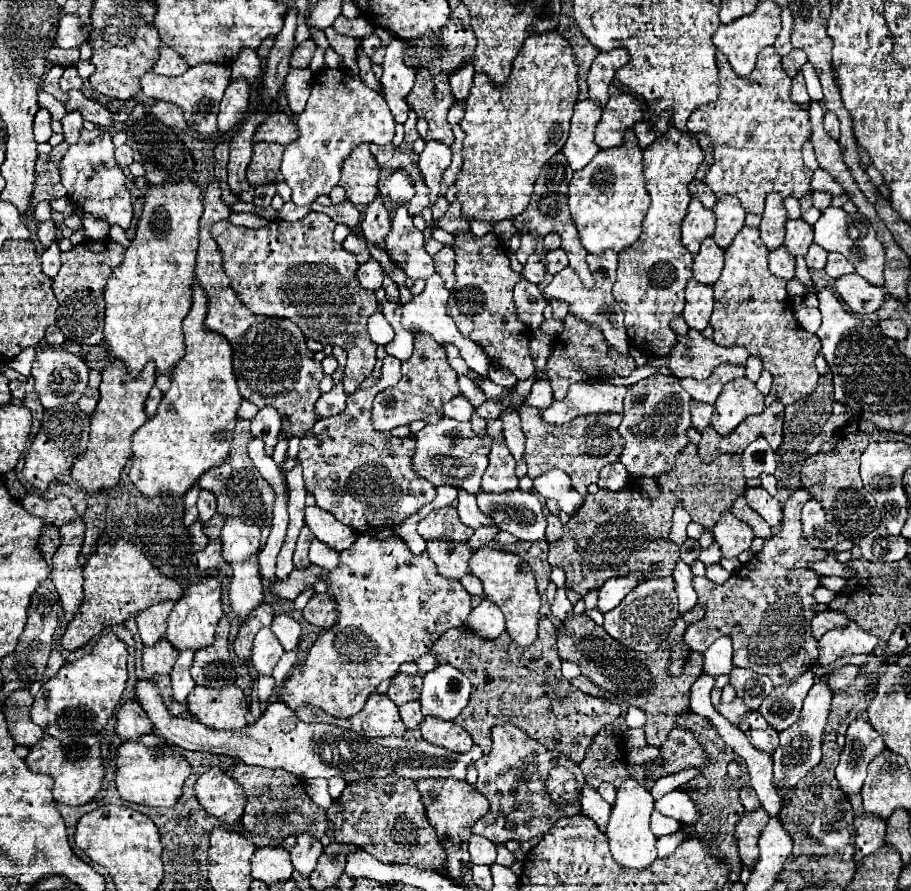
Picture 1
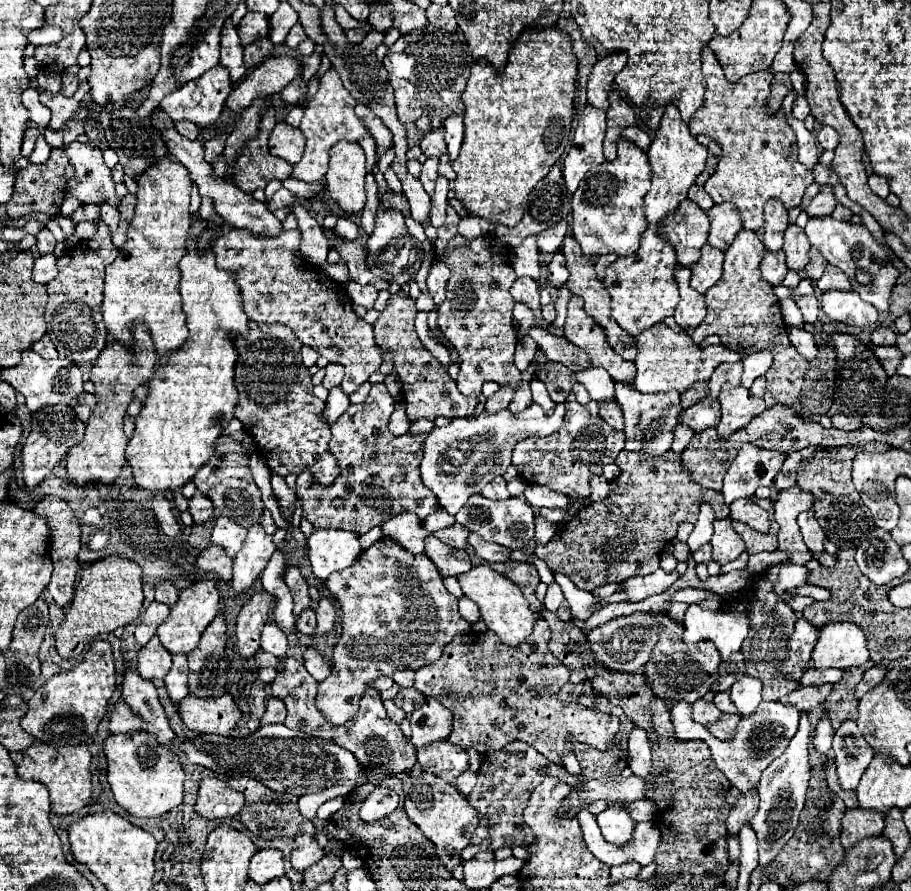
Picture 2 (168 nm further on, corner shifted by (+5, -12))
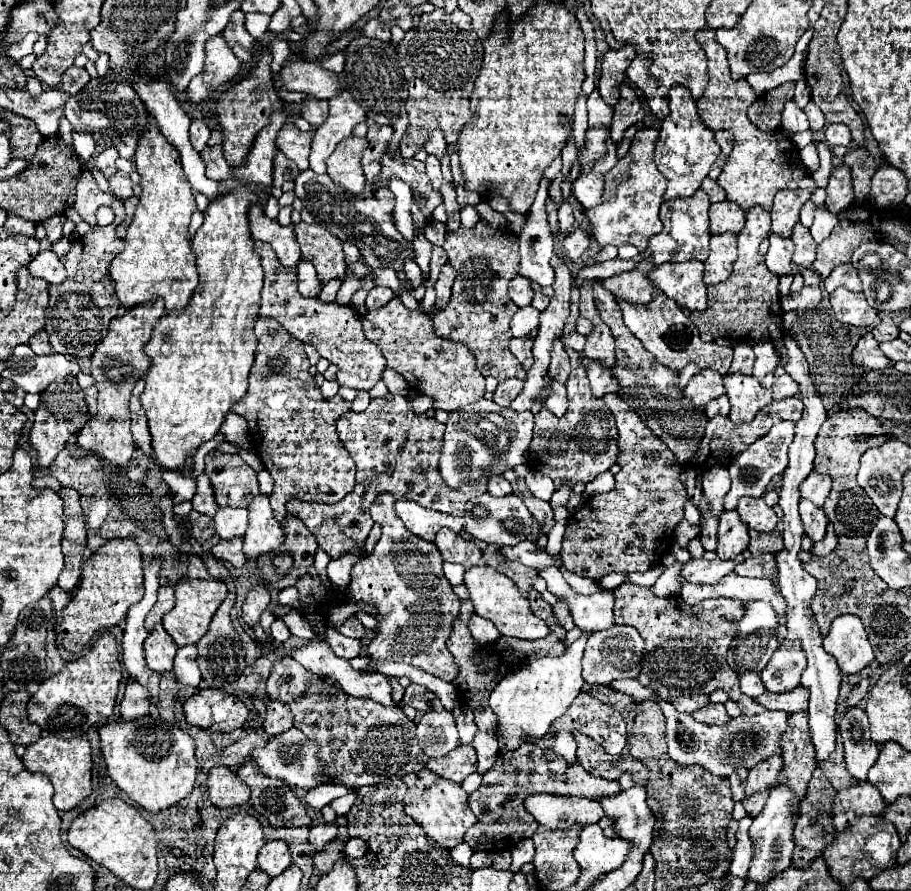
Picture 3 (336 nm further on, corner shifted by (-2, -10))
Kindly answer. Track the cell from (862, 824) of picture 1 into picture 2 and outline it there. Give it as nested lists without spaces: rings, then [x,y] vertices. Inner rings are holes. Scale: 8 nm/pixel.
[[[850,809],[842,817],[842,845],[846,851],[854,849],[860,841],[880,837],[884,829],[884,821],[876,811]]]

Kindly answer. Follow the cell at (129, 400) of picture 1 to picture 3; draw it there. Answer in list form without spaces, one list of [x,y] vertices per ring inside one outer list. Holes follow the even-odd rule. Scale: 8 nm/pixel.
[[[163,299],[147,301],[143,305],[135,305],[125,309],[125,313],[117,315],[109,323],[107,337],[97,345],[91,357],[91,375],[99,389],[97,397],[97,415],[91,417],[81,431],[79,447],[89,449],[91,453],[113,461],[115,465],[127,465],[135,451],[135,443],[129,429],[129,397],[139,379],[145,377],[149,369],[149,357],[143,347],[151,339],[151,329],[165,313]]]

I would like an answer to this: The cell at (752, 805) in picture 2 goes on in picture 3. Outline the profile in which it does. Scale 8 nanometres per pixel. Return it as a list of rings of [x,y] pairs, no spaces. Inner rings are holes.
[[[775,753],[773,757],[769,757],[767,761],[757,763],[747,777],[747,787],[745,787],[745,795],[749,797],[751,793],[757,793],[759,789],[767,789],[775,785],[775,777],[779,775],[779,769],[783,767],[783,757],[781,753]]]

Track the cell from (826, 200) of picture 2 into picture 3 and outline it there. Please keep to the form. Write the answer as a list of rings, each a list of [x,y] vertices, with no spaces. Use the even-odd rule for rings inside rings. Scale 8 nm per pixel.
[[[839,165],[833,169],[827,185],[827,209],[833,213],[839,213],[845,209],[845,205],[851,205],[855,199],[853,195],[853,179],[851,179],[851,169],[847,165]]]

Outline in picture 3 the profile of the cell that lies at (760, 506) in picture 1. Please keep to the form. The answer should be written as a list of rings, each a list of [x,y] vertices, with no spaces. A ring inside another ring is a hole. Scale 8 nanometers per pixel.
[[[743,497],[737,505],[737,513],[741,521],[755,531],[761,533],[771,533],[775,531],[777,525],[777,515],[775,511],[763,501],[763,499],[753,499],[753,497]]]

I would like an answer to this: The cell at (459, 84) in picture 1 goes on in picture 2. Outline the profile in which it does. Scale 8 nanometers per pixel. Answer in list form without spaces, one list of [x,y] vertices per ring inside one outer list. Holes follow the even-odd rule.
[[[452,113],[450,117],[444,119],[444,131],[446,131],[446,145],[448,145],[448,155],[450,161],[456,159],[462,139],[464,139],[464,121],[462,113]]]

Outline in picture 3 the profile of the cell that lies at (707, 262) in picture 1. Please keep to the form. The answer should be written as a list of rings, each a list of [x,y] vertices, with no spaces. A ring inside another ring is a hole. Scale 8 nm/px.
[[[735,233],[711,235],[709,257],[705,261],[705,271],[703,271],[705,285],[715,285],[725,281],[731,275],[735,259],[737,259],[737,235]]]

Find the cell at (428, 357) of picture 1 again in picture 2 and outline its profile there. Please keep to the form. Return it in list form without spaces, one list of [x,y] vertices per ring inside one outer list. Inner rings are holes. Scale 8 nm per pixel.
[[[392,295],[386,309],[380,313],[378,321],[374,323],[374,335],[376,335],[376,345],[386,351],[394,351],[394,369],[402,381],[402,395],[406,401],[406,415],[410,423],[418,419],[430,419],[434,421],[436,417],[464,417],[474,411],[478,405],[478,399],[466,399],[454,379],[442,369],[442,365],[432,357],[432,353],[420,343],[416,329],[414,329],[414,319],[416,319],[416,301],[410,297],[400,297]]]

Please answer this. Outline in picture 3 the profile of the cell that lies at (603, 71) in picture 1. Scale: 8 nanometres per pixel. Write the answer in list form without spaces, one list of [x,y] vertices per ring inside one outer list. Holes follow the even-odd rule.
[[[625,45],[621,49],[609,49],[605,53],[597,89],[603,97],[603,101],[611,107],[619,101],[619,89],[621,89],[621,83],[625,79],[625,69],[631,65],[633,57],[635,57],[633,45]]]

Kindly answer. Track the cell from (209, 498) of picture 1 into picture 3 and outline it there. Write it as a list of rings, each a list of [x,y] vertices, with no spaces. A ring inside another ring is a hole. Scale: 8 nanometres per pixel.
[[[201,473],[201,477],[197,477],[197,493],[191,499],[191,503],[193,503],[193,509],[197,509],[203,515],[213,517],[215,511],[217,511],[217,503],[215,503],[215,497],[213,497],[213,487],[211,487],[211,481],[205,473]]]

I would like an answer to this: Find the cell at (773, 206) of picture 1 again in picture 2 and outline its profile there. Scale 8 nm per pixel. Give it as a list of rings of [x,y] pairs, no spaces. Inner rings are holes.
[[[770,199],[764,207],[764,247],[768,251],[782,249],[782,237],[788,227],[788,211],[776,199]]]

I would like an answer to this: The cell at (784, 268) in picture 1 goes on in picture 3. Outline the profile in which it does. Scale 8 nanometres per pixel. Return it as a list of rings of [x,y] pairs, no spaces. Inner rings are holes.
[[[775,233],[769,235],[769,251],[765,255],[769,271],[775,275],[791,273],[791,255],[793,255],[793,241],[777,237]]]

